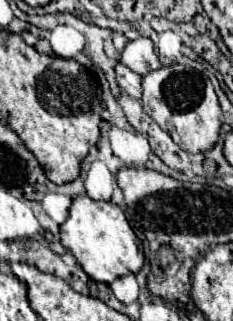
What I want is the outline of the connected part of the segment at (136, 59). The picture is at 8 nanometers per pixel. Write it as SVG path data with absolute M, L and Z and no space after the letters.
M150 38L132 40L122 52L122 64L126 64L130 70L134 70L140 76L146 76L162 66Z

